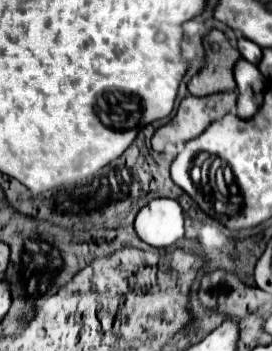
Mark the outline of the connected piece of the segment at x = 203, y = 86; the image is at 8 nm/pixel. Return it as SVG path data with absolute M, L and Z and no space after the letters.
M209 30L203 36L205 66L189 80L187 90L195 96L205 96L221 90L235 90L233 66L239 60L239 50L225 38L221 30Z

